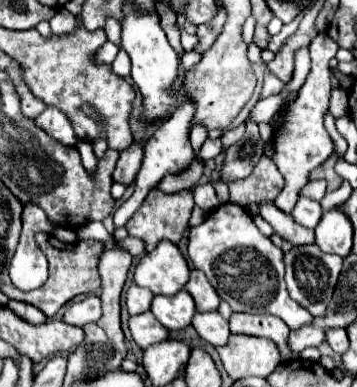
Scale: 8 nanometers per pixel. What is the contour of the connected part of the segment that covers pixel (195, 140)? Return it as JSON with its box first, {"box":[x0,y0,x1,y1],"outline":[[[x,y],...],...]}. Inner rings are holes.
{"box":[184,127,208,171],"outline":[[[194,127],[194,131],[190,133],[190,143],[192,143],[192,149],[194,149],[194,159],[186,165],[186,169],[184,169],[184,171],[188,171],[188,169],[192,167],[192,163],[200,159],[200,157],[198,157],[198,153],[200,153],[200,145],[204,145],[204,141],[206,141],[206,135],[208,135],[208,131],[206,131],[206,129],[202,129],[202,127]]]}

